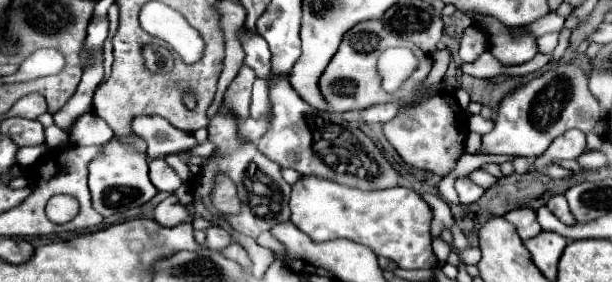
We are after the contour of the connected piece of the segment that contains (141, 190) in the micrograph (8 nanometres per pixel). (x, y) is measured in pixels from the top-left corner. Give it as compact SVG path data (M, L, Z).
M109 141L103 151L91 159L89 163L89 189L93 197L93 207L103 217L109 217L113 213L139 207L147 203L153 195L157 195L157 189L149 181L149 169L145 153L123 145L119 141Z

